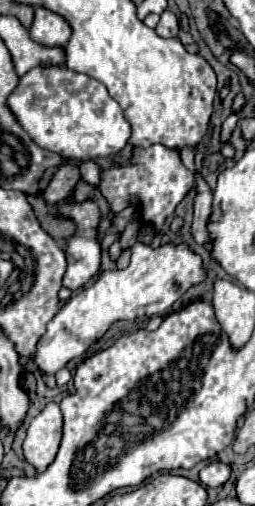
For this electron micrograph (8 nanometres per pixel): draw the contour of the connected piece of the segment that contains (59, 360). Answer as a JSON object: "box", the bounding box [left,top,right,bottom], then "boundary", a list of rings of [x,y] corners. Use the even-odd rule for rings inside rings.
{"box":[32,242,206,374],"boundary":[[[136,242],[130,252],[130,266],[126,270],[102,270],[96,276],[94,284],[70,296],[70,300],[66,300],[66,304],[48,322],[46,332],[40,336],[36,344],[36,354],[32,358],[32,362],[44,374],[56,374],[70,360],[84,356],[114,322],[162,314],[190,286],[202,282],[206,276],[200,256],[192,254],[186,244],[166,244],[160,248],[152,248]]]}

